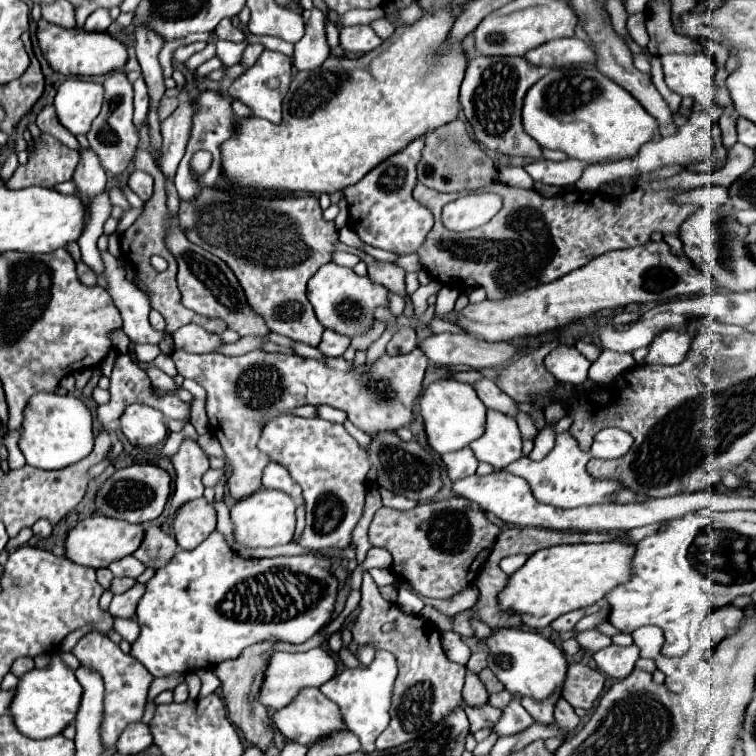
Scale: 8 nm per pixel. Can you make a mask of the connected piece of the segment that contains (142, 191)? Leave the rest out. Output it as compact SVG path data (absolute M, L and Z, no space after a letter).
M133 172L131 176L129 176L129 188L143 200L143 202L147 202L149 198L151 198L151 192L153 192L153 178L149 176L149 174L145 174L145 172Z

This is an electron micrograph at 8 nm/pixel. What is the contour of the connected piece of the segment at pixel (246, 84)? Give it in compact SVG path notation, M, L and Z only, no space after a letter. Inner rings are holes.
M265 50L259 60L255 62L255 66L251 66L247 72L243 72L229 88L229 94L237 100L241 100L245 106L251 108L253 116L257 118L265 118L273 124L281 122L281 102L289 90L291 84L291 76L293 76L293 66L291 60L281 54L281 52L273 52L273 50Z

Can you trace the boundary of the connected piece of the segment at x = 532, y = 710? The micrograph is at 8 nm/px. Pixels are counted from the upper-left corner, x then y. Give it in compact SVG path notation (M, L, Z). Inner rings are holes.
M523 698L521 704L523 708L531 714L531 718L537 722L537 724L553 724L553 702L555 698L549 698L545 702L533 702L531 698Z

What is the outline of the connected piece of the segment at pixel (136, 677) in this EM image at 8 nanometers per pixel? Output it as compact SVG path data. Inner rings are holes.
M89 632L85 634L75 648L71 650L79 664L101 674L103 684L105 684L105 700L103 700L103 720L101 720L101 742L105 748L111 748L117 744L121 732L125 730L125 726L137 722L143 714L143 706L145 706L145 698L147 698L147 688L153 680L153 676L145 670L145 666L141 666L141 662L137 662L133 656L127 656L121 652L121 648L117 644L113 644L107 636L97 634L97 632Z

